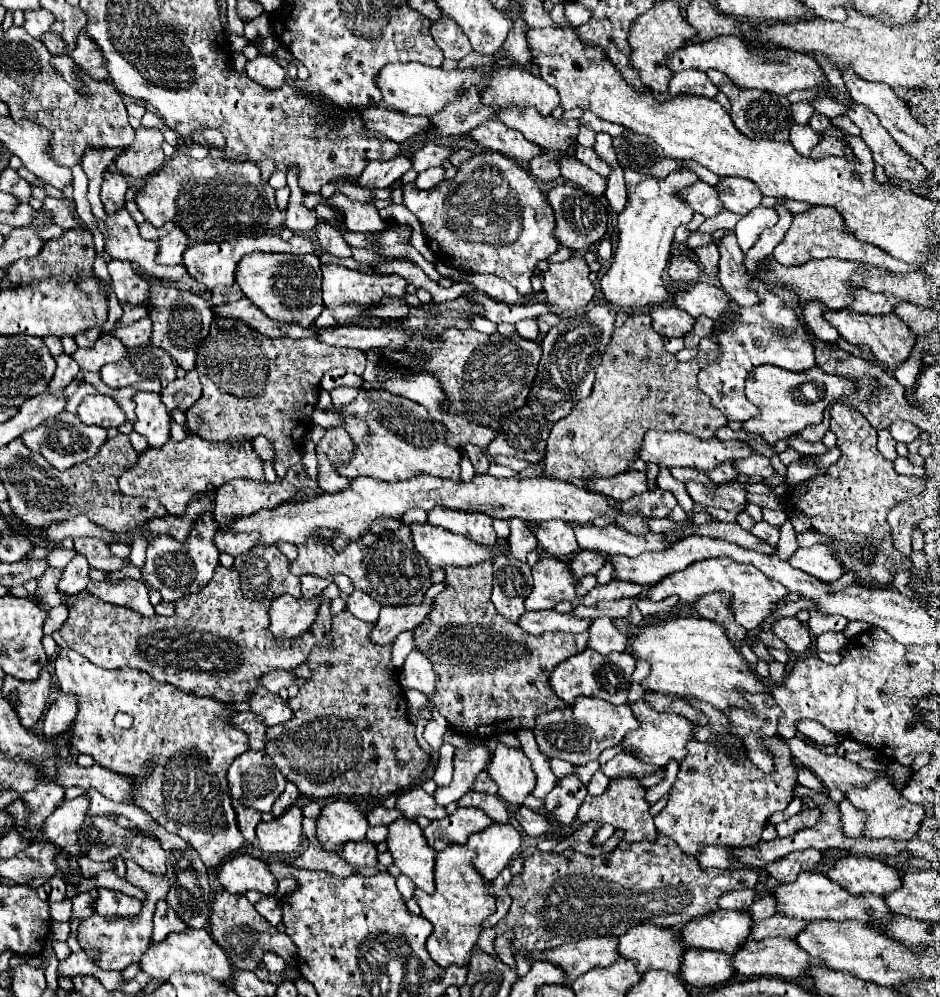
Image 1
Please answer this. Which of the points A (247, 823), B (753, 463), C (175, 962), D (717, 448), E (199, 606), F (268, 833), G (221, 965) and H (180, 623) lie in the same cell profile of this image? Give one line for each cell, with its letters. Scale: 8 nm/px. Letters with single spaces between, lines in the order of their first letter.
A
B
C G
D
E H
F

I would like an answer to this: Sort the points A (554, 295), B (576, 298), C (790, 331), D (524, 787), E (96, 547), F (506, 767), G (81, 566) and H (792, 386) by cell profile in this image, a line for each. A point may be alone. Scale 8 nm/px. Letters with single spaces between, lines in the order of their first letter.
A B
C
D F
E
G
H

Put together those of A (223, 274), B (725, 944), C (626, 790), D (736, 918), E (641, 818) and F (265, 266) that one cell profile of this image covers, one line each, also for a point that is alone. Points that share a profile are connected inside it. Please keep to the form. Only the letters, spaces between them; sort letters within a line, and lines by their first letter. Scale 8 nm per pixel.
A
B D
C E
F

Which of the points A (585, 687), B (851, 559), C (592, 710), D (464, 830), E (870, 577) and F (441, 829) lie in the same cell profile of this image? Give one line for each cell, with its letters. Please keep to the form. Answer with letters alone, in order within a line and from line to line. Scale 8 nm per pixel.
A
B E
C
D F

